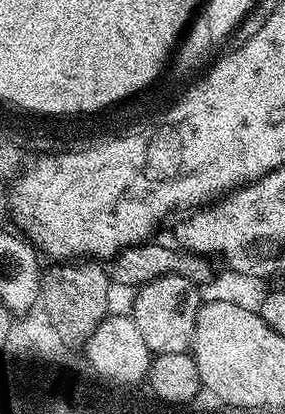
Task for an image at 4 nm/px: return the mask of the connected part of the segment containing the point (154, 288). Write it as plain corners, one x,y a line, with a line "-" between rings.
167,275
136,290
131,316
143,343
147,343
150,354
183,353
193,344
193,332
197,322
197,312
201,310
203,296
191,279
179,275

